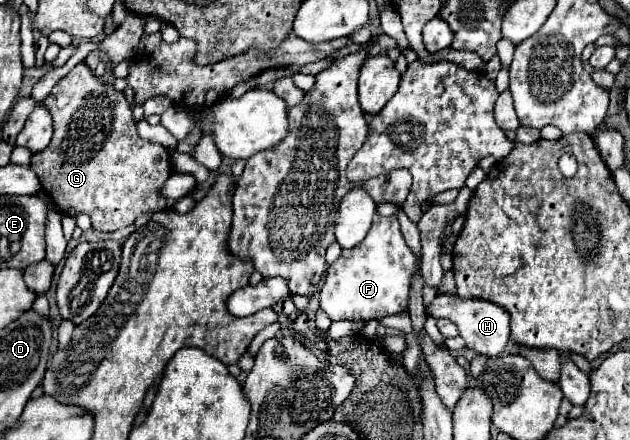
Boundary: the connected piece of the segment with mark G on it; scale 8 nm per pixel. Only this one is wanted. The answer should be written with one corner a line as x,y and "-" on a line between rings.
86,60
58,80
40,104
52,114
54,136
44,152
32,156
30,168
38,174
58,212
86,214
96,230
114,232
132,226
138,216
166,206
158,188
172,172
170,152
162,144
138,136
136,120
126,118
124,92
98,80

